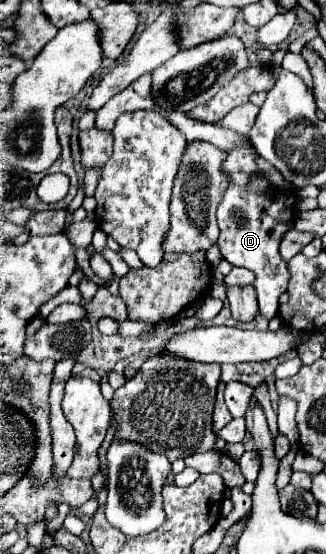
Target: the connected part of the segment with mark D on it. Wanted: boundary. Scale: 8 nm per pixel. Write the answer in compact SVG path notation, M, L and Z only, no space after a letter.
M252 149L228 151L228 157L224 159L224 171L230 173L232 183L230 183L228 191L224 193L224 197L218 205L218 213L216 213L218 227L220 227L220 237L218 237L220 253L232 265L254 271L254 275L256 275L254 289L258 295L260 315L266 319L274 319L278 315L278 299L286 291L286 285L290 279L286 261L282 261L282 257L278 253L278 243L280 243L282 235L292 227L294 203L296 203L294 193L278 191L276 197L272 197L272 199L266 195L250 193L249 177L258 171Z

